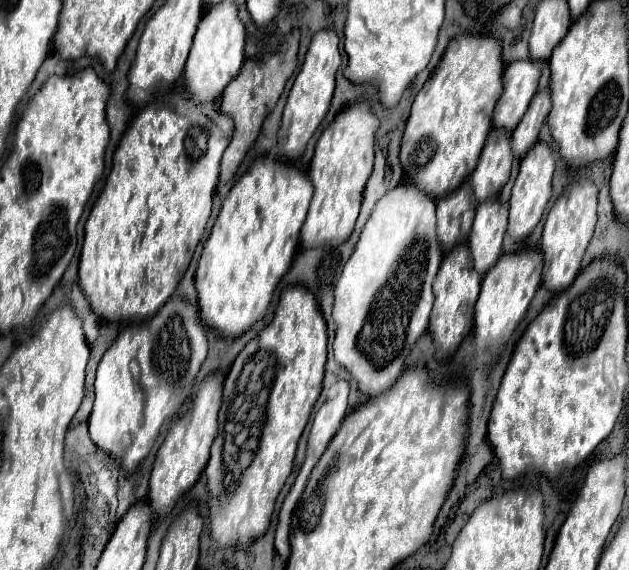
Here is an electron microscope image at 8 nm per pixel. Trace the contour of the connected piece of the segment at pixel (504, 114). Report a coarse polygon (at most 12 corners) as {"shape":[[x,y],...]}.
{"shape":[[512,61],[494,127],[514,129],[526,113],[542,63]]}

